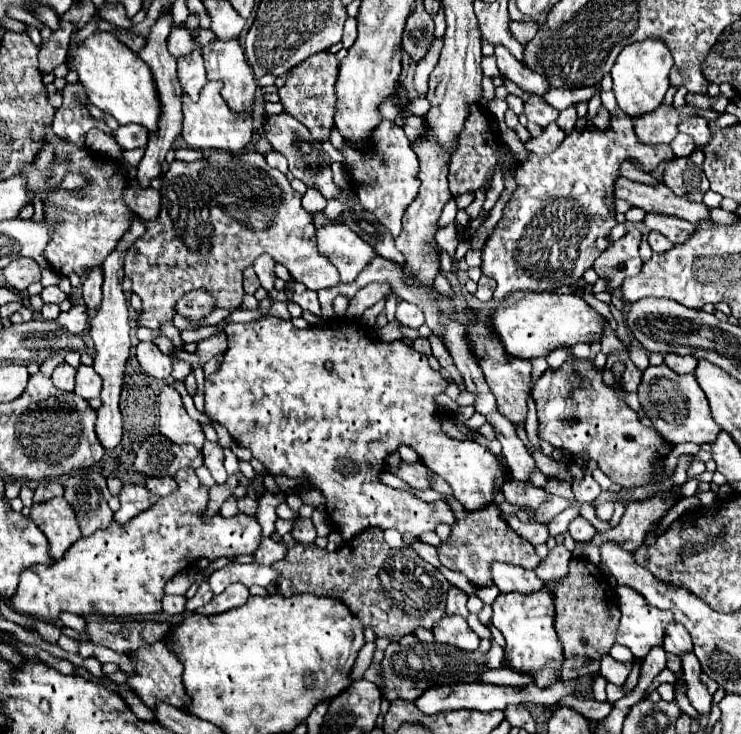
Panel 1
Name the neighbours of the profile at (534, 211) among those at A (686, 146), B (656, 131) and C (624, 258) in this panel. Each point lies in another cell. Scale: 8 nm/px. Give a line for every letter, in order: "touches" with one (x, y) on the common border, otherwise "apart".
A: touches (672, 150)
B: touches (640, 141)
C: touches (599, 255)

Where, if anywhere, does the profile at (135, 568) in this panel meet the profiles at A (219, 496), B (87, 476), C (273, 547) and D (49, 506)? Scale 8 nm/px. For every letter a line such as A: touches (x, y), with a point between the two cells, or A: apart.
A: touches (205, 508)
B: touches (98, 530)
C: touches (256, 546)
D: touches (67, 549)

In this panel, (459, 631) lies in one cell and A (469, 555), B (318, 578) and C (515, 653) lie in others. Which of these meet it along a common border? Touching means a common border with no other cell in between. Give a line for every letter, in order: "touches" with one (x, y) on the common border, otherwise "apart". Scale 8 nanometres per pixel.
A: apart
B: touches (437, 622)
C: apart

